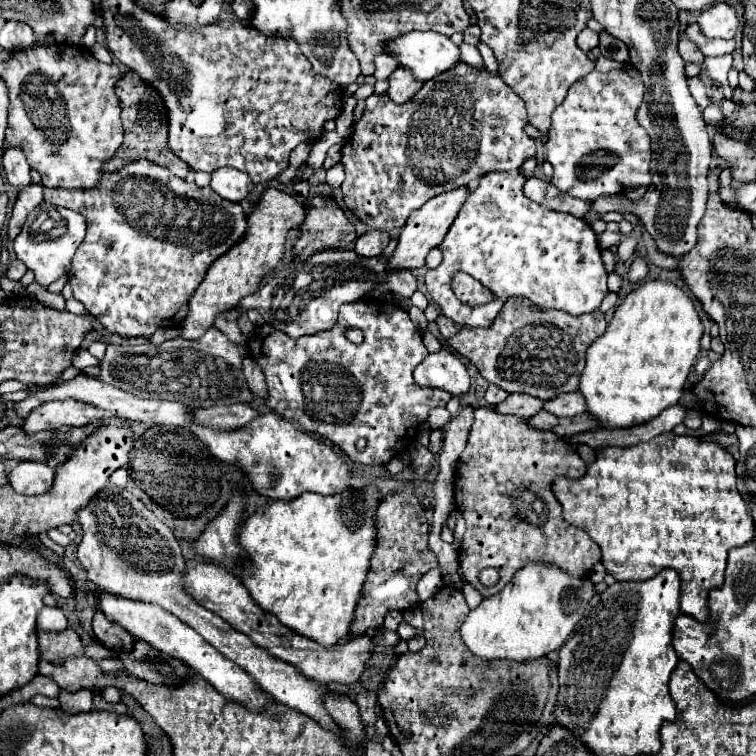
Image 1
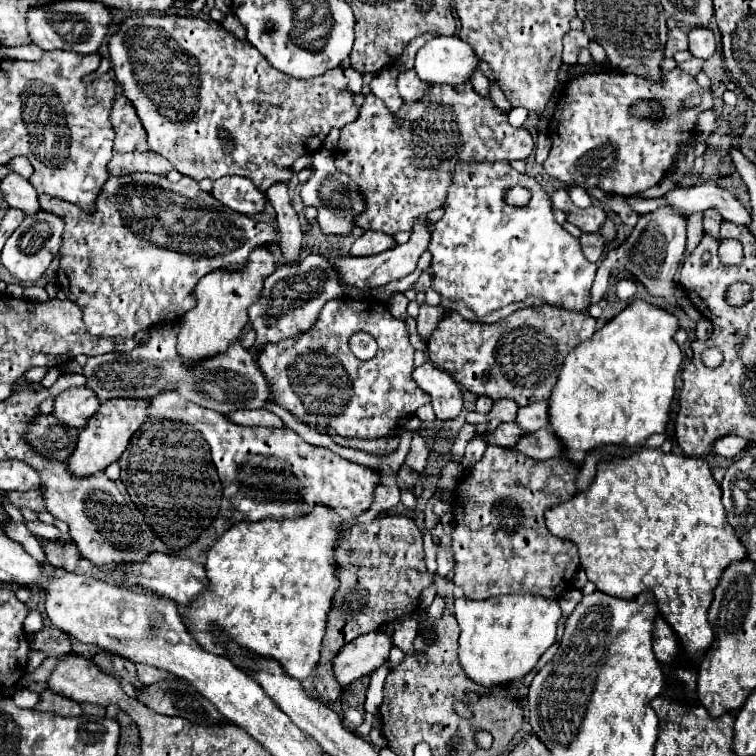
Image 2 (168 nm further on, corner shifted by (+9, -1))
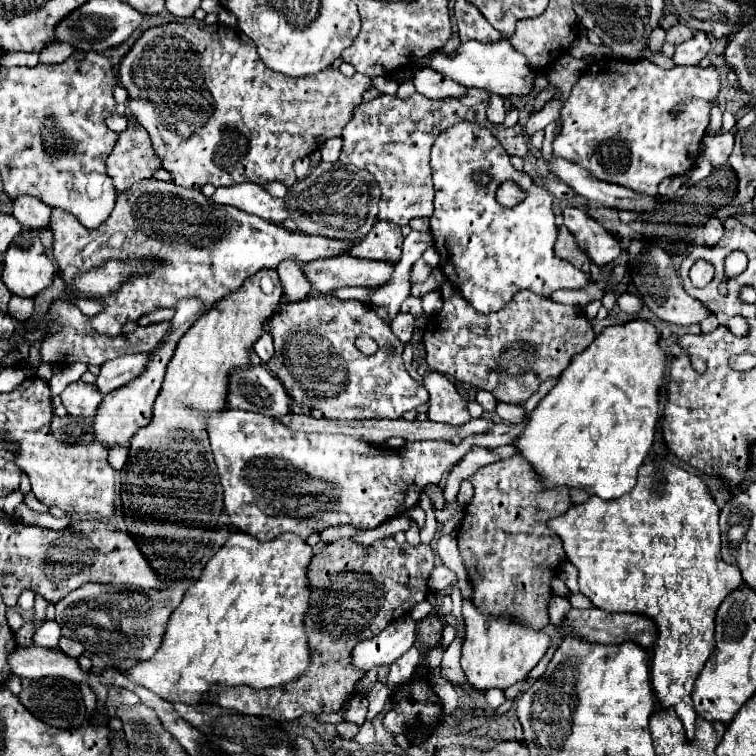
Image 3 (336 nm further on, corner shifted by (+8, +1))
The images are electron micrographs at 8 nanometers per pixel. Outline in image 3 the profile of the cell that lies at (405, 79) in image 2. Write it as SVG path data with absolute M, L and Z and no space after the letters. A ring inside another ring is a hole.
M430 68L418 70L412 82L416 92L426 98L458 98L468 92L466 86L442 76L440 72L430 72Z

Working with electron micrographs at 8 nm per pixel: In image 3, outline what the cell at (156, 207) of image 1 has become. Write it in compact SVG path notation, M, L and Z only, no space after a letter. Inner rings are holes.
M154 178L142 180L132 186L132 190L118 194L116 206L112 214L108 216L106 222L100 224L96 230L86 230L74 216L60 208L52 208L52 222L50 230L54 232L54 260L60 268L60 276L66 284L76 274L82 274L98 264L104 264L106 260L148 260L148 262L160 262L154 266L152 274L136 276L121 286L120 292L102 298L100 302L104 304L104 310L92 318L92 328L98 330L100 334L108 336L118 336L122 332L122 326L126 322L136 322L142 314L152 312L156 308L174 308L178 300L196 296L200 298L206 306L218 302L226 294L238 290L246 278L254 276L262 268L272 268L276 270L280 262L284 260L298 260L298 262L312 262L312 260L322 260L322 258L334 258L338 254L350 252L354 242L350 240L330 240L320 234L302 234L302 232L288 232L286 228L266 222L258 216L250 216L234 206L218 206L210 198L206 198L200 190L186 190L178 188L172 182L160 182Z

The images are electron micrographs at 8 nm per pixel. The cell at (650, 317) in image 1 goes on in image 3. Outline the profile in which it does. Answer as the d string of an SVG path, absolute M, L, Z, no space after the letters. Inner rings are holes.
M632 320L632 322L622 324L622 326L608 326L608 328L602 330L600 336L596 336L596 340L584 352L576 354L574 360L570 362L570 366L562 372L558 384L538 402L534 412L528 416L526 428L520 432L518 440L514 442L514 448L518 450L518 454L522 454L528 460L528 464L532 464L532 468L538 474L542 486L546 486L546 488L556 488L556 486L580 488L580 490L586 490L590 496L600 496L602 500L616 500L616 498L628 494L636 486L638 468L642 466L642 462L648 456L652 442L654 442L654 428L656 428L656 422L658 422L658 406L660 406L660 388L662 388L662 382L664 382L666 364L668 364L668 358L660 350L656 326L650 324L650 322L644 322L644 320Z

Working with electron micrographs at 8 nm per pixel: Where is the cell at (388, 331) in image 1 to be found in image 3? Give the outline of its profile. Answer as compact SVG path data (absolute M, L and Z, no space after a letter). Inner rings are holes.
M318 294L318 296L312 296L310 300L300 302L300 304L282 304L282 306L278 308L278 312L272 316L268 330L270 330L272 340L274 340L274 356L272 356L272 360L270 360L266 366L268 366L270 372L274 372L274 376L278 376L278 378L282 380L282 384L284 384L286 392L292 396L292 400L294 400L298 406L306 408L306 410L316 408L316 410L320 410L320 412L324 414L324 418L332 418L332 420L364 420L364 418L374 418L374 420L390 418L390 420L392 420L392 418L400 418L406 410L414 410L414 408L418 408L420 404L426 404L426 402L428 402L428 392L426 392L426 388L424 388L422 384L418 384L416 380L412 380L410 374L406 372L404 364L402 364L402 344L400 344L400 340L394 336L394 332L390 330L390 326L376 316L376 312L374 312L368 304L362 304L362 302L358 302L358 300L342 302L342 300L338 300L338 298L330 296L330 294ZM360 334L370 334L370 336L376 340L378 352L376 352L374 356L364 356L364 354L356 348L354 340L356 340Z

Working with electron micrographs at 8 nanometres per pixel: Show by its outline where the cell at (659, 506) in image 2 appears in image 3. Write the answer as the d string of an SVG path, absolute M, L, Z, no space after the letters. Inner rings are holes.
M644 464L638 472L638 484L634 486L632 492L628 492L626 496L618 498L618 500L600 500L598 496L590 496L584 504L578 504L578 506L572 506L568 508L566 514L562 514L560 518L552 518L550 520L550 528L560 536L562 544L564 544L564 550L566 550L566 556L568 560L578 568L578 586L580 586L580 592L592 600L592 606L600 608L600 610L606 610L606 612L630 612L630 614L644 614L648 618L654 620L656 628L658 628L658 638L654 642L654 672L650 672L650 678L652 678L652 690L658 698L658 704L662 708L674 708L678 718L682 720L684 724L684 730L686 730L686 740L690 742L694 738L694 724L696 724L696 712L694 712L694 706L692 706L692 686L694 686L694 680L698 678L700 670L704 668L708 656L712 654L714 646L716 646L716 640L714 640L714 618L716 618L716 610L718 606L722 604L722 600L742 584L742 576L738 572L738 568L734 568L732 564L726 564L722 562L720 558L720 530L718 530L718 506L716 502L712 500L712 496L708 494L706 490L706 484L682 470L682 468L676 468L676 466L652 466L652 464Z

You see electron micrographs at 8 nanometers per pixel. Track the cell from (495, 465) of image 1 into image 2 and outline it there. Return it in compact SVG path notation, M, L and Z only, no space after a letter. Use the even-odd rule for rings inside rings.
M487 444L483 458L465 472L453 494L453 514L455 514L453 552L457 560L453 582L455 586L463 588L465 598L485 600L501 594L527 594L527 592L557 598L571 588L573 576L581 564L577 546L575 542L553 538L545 526L543 512L575 496L577 476L579 476L577 466L569 466L565 458L535 460L517 450Z

